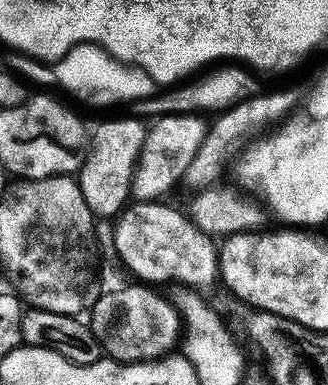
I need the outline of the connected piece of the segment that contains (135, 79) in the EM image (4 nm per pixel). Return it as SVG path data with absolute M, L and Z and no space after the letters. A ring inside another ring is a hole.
M84 42L71 48L52 65L53 76L58 84L77 98L97 106L109 104L131 104L134 100L156 95L157 83L147 72L130 67L107 53L101 46Z

